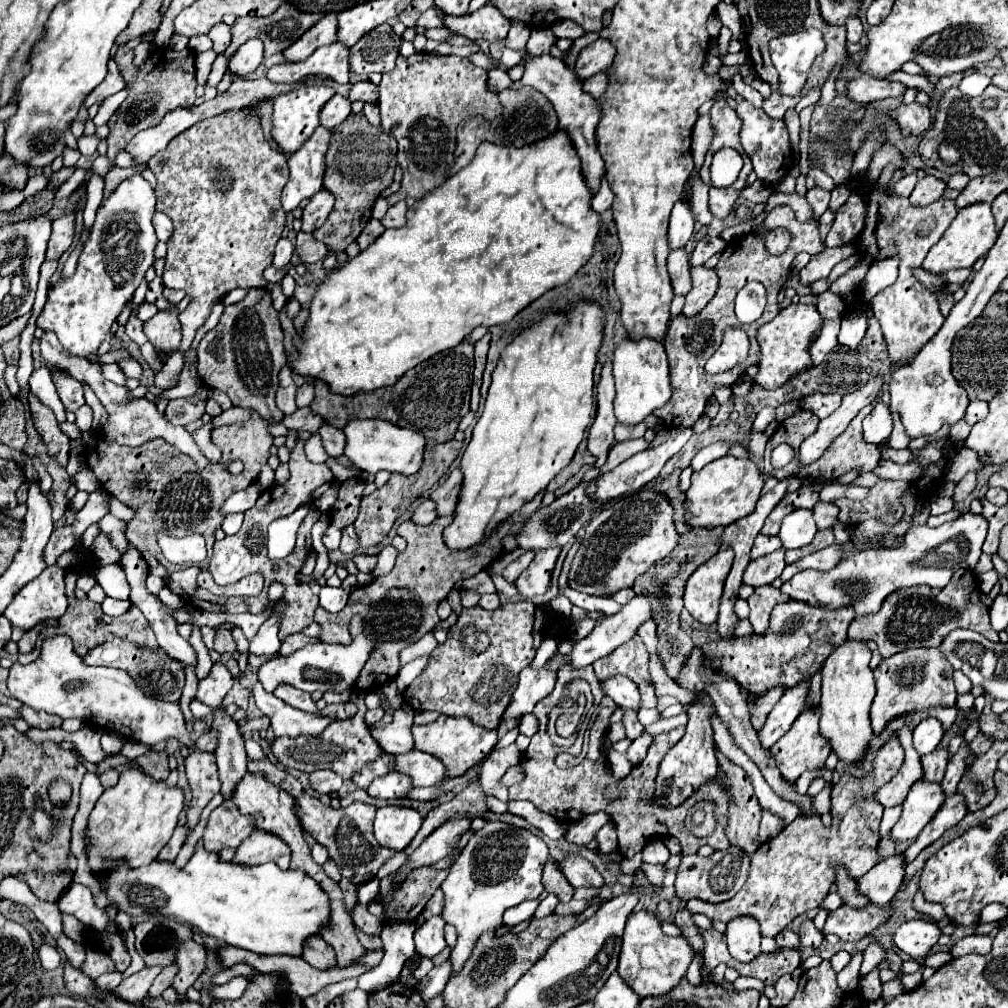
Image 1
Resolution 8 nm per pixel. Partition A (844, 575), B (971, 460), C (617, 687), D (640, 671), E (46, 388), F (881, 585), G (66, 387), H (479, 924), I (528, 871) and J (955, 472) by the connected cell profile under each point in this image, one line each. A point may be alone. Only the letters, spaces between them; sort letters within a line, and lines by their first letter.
A F
B J
C
D
E
G
H I

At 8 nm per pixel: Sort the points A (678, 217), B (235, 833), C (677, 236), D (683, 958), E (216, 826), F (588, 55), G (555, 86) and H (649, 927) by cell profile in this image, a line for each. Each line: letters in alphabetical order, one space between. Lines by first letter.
A C
B E
D H
F
G

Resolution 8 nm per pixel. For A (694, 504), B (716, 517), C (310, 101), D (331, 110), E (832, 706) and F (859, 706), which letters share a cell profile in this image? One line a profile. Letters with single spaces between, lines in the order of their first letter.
A B
C
D
E F

